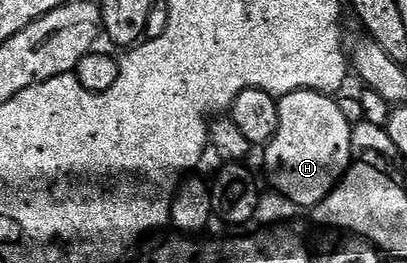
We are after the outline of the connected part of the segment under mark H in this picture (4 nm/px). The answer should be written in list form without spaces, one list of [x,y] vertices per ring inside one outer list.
[[[302,88],[290,94],[280,95],[279,128],[275,136],[265,147],[264,173],[269,173],[272,189],[277,190],[302,208],[312,208],[325,199],[333,191],[334,186],[345,177],[345,171],[354,161],[351,148],[353,127],[347,116],[339,108],[339,104],[330,95],[321,93],[316,88]]]

